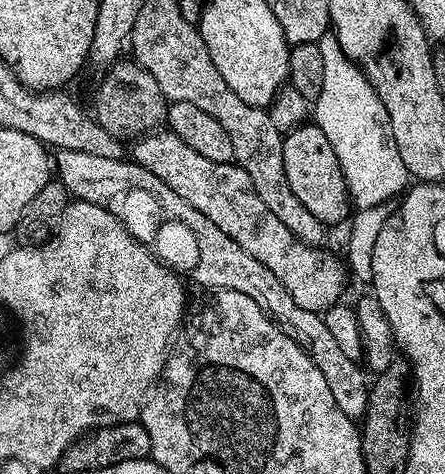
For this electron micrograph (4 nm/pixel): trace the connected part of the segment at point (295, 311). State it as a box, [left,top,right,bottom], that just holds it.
[53,149,369,419]

